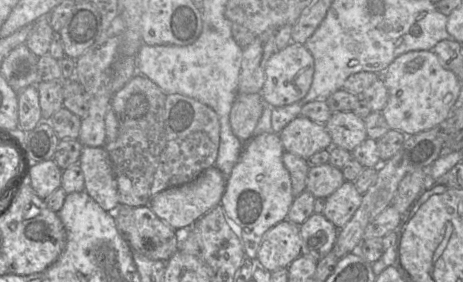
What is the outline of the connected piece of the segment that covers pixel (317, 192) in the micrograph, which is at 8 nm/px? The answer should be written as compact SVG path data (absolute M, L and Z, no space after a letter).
M329 163L310 166L306 190L315 198L327 198L341 187L345 181L342 169Z

